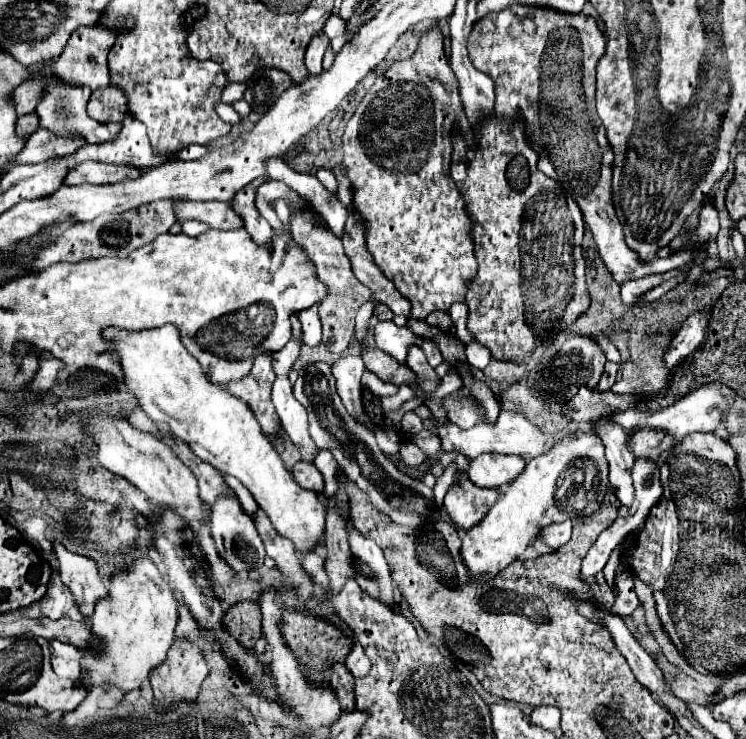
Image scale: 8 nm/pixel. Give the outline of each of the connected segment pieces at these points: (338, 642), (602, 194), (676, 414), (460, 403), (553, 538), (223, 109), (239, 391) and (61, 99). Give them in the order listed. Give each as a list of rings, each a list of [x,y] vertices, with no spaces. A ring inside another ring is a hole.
[[[286,611],[284,619],[280,621],[280,633],[284,637],[286,647],[298,657],[298,665],[302,665],[302,673],[304,677],[312,683],[312,685],[324,685],[330,687],[338,701],[342,711],[354,711],[354,677],[350,675],[350,671],[344,665],[344,657],[350,651],[350,639],[346,639],[334,625],[330,625],[328,621],[320,619],[314,613],[300,613],[300,611]]]
[[[510,5],[500,13],[490,13],[480,21],[476,21],[474,29],[470,31],[470,37],[466,39],[466,49],[476,69],[486,73],[494,81],[496,115],[504,119],[510,117],[514,109],[520,109],[522,115],[526,115],[526,133],[532,139],[532,145],[538,153],[538,169],[550,179],[554,179],[566,193],[574,197],[574,201],[578,203],[584,215],[588,229],[594,235],[600,259],[604,261],[606,269],[612,273],[616,283],[624,285],[626,281],[646,277],[650,273],[664,273],[674,267],[690,265],[698,259],[698,251],[680,249],[666,259],[642,261],[638,253],[634,253],[624,241],[624,231],[616,217],[612,205],[612,193],[610,193],[614,153],[610,151],[606,129],[602,129],[602,123],[596,113],[596,101],[594,101],[596,63],[604,55],[606,39],[592,17],[586,17],[582,13],[554,13],[552,9],[546,11],[542,7],[536,9],[524,5]]]
[[[704,385],[700,389],[690,391],[688,395],[680,397],[674,405],[670,405],[666,409],[660,409],[658,413],[638,413],[636,409],[630,409],[630,411],[614,415],[612,417],[614,421],[610,421],[610,423],[620,425],[626,433],[632,433],[636,429],[662,429],[664,433],[670,433],[670,437],[682,439],[688,433],[696,433],[696,431],[710,433],[710,431],[714,431],[718,421],[720,421],[722,411],[726,411],[726,407],[728,407],[728,401],[722,397],[722,393],[716,387]]]
[[[454,391],[444,397],[444,407],[448,413],[448,419],[458,425],[460,429],[470,429],[478,423],[480,417],[484,417],[484,409],[476,409],[472,405],[472,399],[468,395],[462,395],[460,391]]]
[[[564,521],[564,523],[548,525],[546,529],[542,529],[542,533],[538,535],[538,539],[542,543],[546,543],[548,547],[558,549],[558,547],[562,547],[570,539],[570,533],[572,533],[572,521]]]
[[[218,101],[218,105],[216,105],[216,113],[218,113],[226,123],[230,123],[230,125],[236,125],[236,123],[242,121],[240,115],[238,115],[228,103],[222,103],[222,101]]]
[[[268,351],[268,353],[262,353],[256,357],[250,375],[228,385],[232,395],[246,401],[246,405],[250,405],[254,409],[254,413],[262,425],[262,431],[266,435],[274,435],[278,431],[278,415],[270,401],[270,389],[272,389],[274,377],[276,375],[274,375],[274,369],[270,363],[270,351]]]
[[[64,83],[58,85],[50,85],[46,97],[40,101],[40,105],[36,107],[36,113],[40,115],[40,127],[50,129],[54,133],[80,133],[84,135],[86,143],[98,143],[98,135],[106,135],[106,141],[114,141],[114,137],[118,137],[118,129],[120,123],[98,123],[92,117],[88,117],[86,113],[86,103],[92,94],[92,89],[88,86],[68,87]]]

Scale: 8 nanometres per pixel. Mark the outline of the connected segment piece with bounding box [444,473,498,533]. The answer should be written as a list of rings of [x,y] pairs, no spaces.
[[[466,473],[460,475],[460,483],[450,487],[444,499],[444,507],[448,511],[448,517],[452,519],[454,527],[458,533],[468,531],[474,527],[498,501],[498,491],[494,489],[480,489],[470,479]]]

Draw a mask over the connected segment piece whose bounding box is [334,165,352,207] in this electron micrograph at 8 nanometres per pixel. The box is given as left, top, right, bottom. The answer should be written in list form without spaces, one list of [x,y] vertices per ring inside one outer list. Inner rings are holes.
[[[338,165],[336,169],[334,169],[334,175],[336,175],[336,179],[338,179],[338,199],[340,199],[340,203],[344,205],[344,207],[350,207],[352,205],[352,189],[350,189],[350,181],[348,181],[348,177],[342,173],[342,167]]]

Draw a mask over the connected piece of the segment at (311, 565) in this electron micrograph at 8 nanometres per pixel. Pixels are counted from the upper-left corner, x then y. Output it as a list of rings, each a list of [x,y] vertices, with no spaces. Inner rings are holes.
[[[308,553],[304,559],[302,559],[302,567],[314,577],[314,581],[322,587],[322,589],[326,589],[326,585],[328,585],[328,577],[326,577],[326,573],[324,573],[324,557],[322,555],[318,555],[318,553]]]

